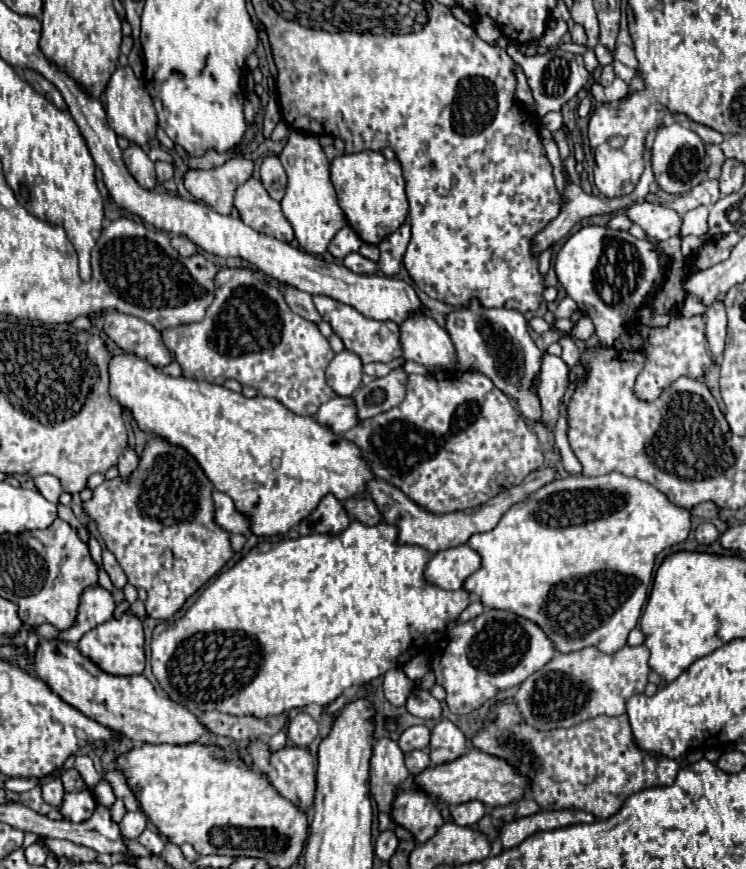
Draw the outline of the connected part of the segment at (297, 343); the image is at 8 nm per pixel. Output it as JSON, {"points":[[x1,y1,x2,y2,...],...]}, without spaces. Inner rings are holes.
{"points":[[224,268,214,282,216,298,202,322,162,332,162,340,174,352,184,376,212,384,234,378,242,386,256,388,260,396,276,398,294,414,314,416,324,402,336,396,324,378,334,352,318,326,294,314,278,284,260,270]]}

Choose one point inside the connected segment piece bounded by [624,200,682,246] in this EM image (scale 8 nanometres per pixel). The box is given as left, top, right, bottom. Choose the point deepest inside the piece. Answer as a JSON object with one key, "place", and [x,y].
{"place":[660,223]}

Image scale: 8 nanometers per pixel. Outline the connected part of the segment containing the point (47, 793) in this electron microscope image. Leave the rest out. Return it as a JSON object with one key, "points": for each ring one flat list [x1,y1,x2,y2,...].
{"points":[[54,778,54,780,46,782,46,784,42,784,42,798,50,806,60,806,62,804,62,796,64,796,64,786,62,786,60,778]]}

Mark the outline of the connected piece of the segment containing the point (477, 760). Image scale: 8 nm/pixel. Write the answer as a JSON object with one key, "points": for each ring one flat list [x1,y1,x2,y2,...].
{"points":[[478,748,468,750,464,756,450,764,426,768,420,776,416,776,416,784,424,788,430,796,446,804,464,804,470,800,480,800,488,808,508,806,516,800,522,800,530,792,526,776,520,776,520,772,516,772,516,768,512,768,506,760,500,760,498,756,488,756]]}

